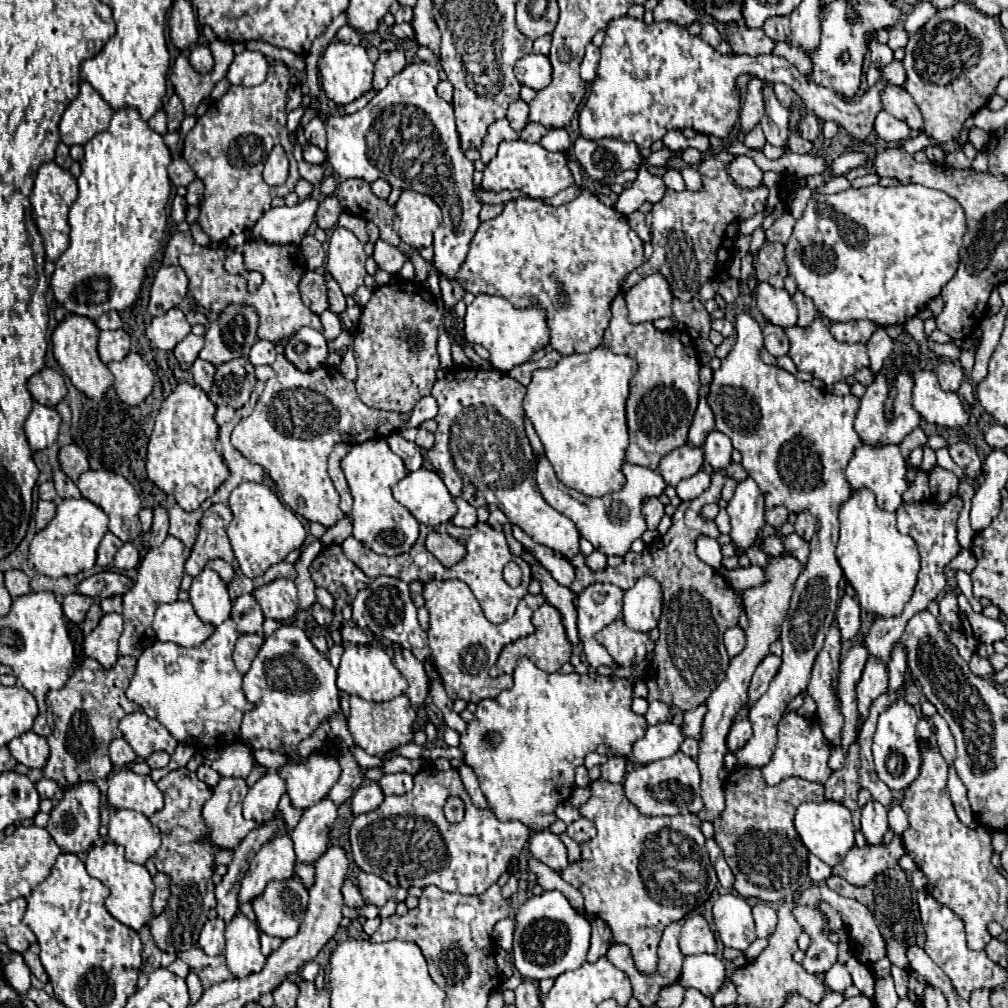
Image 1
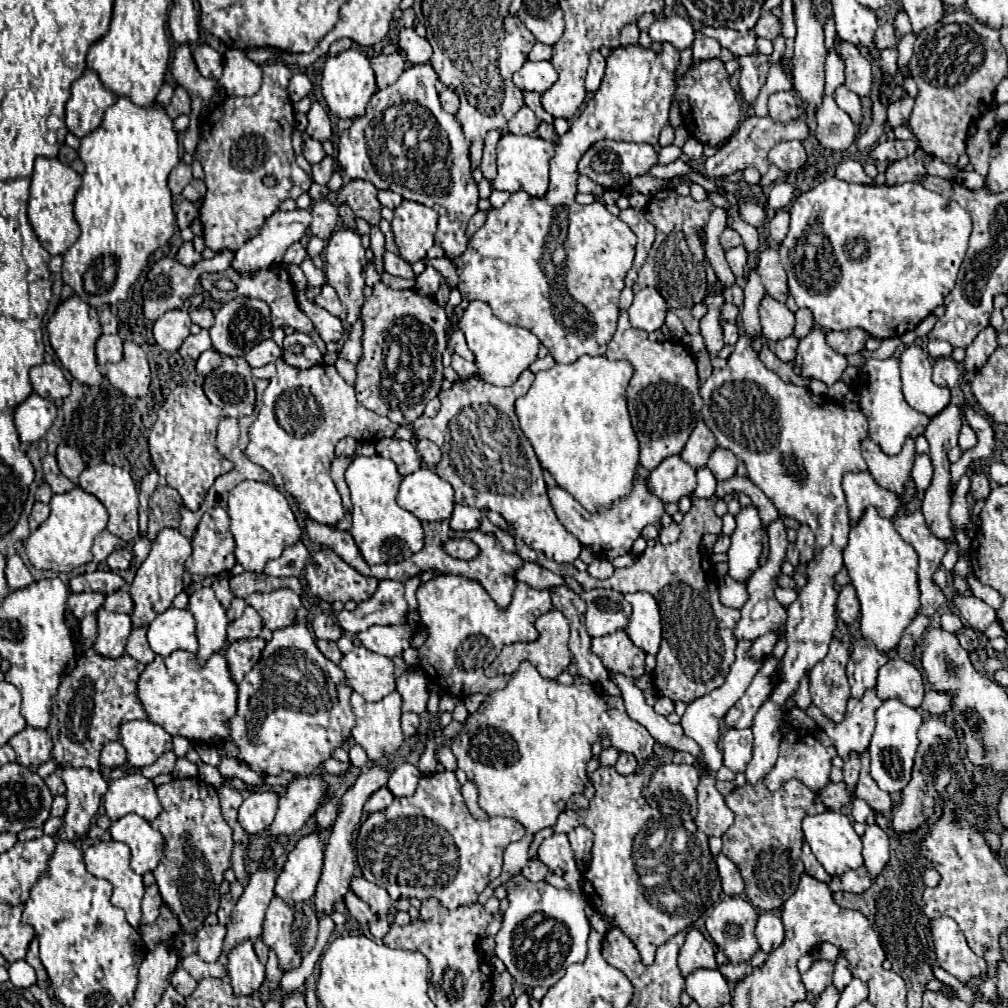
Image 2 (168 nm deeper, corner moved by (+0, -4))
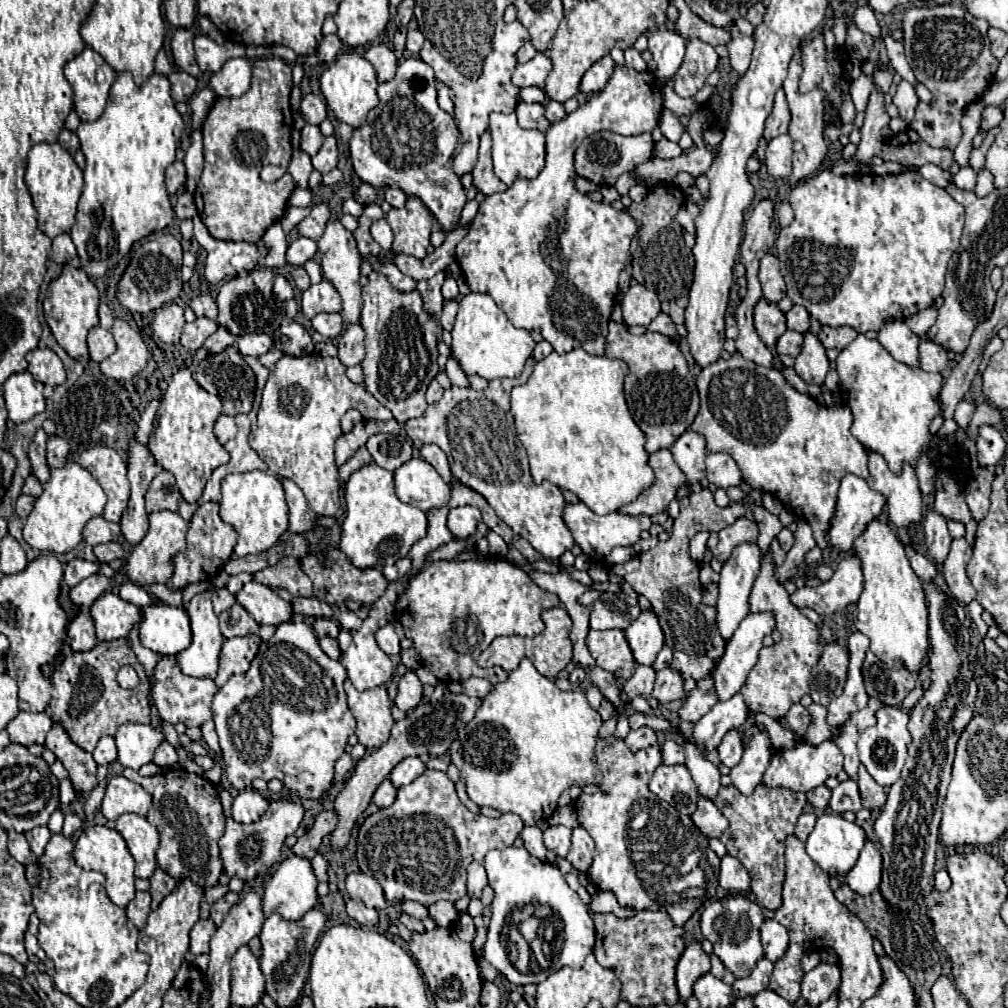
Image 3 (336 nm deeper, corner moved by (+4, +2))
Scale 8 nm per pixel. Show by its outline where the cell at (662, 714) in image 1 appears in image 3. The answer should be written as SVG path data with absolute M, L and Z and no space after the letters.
M666 667L656 671L656 681L654 681L654 691L652 697L658 699L660 703L670 703L676 699L684 697L684 679L676 669Z

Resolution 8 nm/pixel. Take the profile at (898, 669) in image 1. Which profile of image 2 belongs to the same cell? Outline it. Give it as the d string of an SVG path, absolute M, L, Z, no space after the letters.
M886 699L876 709L876 729L868 745L868 753L872 759L870 775L880 789L888 793L900 793L908 785L908 779L912 779L912 765L918 747L920 723L922 723L922 715L916 709L900 703L900 699Z

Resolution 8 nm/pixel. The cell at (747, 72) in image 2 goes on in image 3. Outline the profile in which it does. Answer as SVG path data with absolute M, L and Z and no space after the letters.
M734 23L728 25L728 31L732 33L732 41L728 43L730 63L732 63L732 67L742 75L742 73L748 69L748 65L750 65L750 57L752 57L754 41L752 41L752 37L742 35Z

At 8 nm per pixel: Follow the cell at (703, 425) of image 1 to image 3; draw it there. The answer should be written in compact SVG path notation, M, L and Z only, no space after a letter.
M684 431L676 443L670 447L676 465L686 475L686 485L698 485L704 477L704 457L706 457L706 441L700 433Z

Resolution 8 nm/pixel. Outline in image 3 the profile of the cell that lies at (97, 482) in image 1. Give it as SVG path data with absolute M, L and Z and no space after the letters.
M96 445L92 449L82 451L78 457L78 463L94 475L94 479L100 483L100 487L104 489L108 497L102 517L118 523L128 505L128 497L130 497L126 463L114 449L106 445Z

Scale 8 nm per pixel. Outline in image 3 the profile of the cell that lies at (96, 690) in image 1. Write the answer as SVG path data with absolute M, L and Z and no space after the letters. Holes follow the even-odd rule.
M126 639L102 641L94 649L84 653L72 653L62 661L60 667L52 673L52 701L50 711L52 719L60 721L72 741L84 751L94 751L96 743L104 735L116 735L116 729L122 723L150 723L150 703L148 703L148 677L144 667L136 659L134 651L128 647ZM122 665L132 665L140 677L136 689L122 689L116 681L116 673Z

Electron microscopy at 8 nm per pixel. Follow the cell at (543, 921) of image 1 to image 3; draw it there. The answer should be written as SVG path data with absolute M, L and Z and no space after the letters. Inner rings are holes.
M506 847L506 849L494 849L486 855L484 867L490 879L490 887L494 889L494 901L490 905L492 909L492 919L488 925L488 941L484 945L484 959L498 971L502 973L510 983L514 985L528 985L528 983L542 983L548 979L550 973L558 971L560 967L568 965L572 969L580 969L584 965L586 955L592 953L594 949L594 921L588 915L586 905L578 897L576 891L568 887L564 881L564 875L558 871L558 867L544 863L536 857L532 857L526 847ZM524 905L548 905L554 915L558 915L562 923L560 939L562 943L556 943L556 931L554 937L548 939L552 943L542 943L542 953L544 959L536 959L532 945L528 945L530 955L528 963L524 961L526 967L522 965L522 957L518 953L518 945L510 939L510 929L514 923L520 923L524 917L516 915L516 911L522 911Z

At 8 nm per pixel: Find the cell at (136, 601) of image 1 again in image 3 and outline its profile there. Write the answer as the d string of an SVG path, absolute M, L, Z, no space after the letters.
M156 511L150 513L150 529L146 537L132 549L128 563L126 563L126 575L134 585L150 585L150 583L166 583L172 577L172 563L170 557L178 551L186 549L186 531L188 523L172 511Z

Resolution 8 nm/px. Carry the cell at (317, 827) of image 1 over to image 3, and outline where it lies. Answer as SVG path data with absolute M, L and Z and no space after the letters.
M288 857L284 859L276 873L272 875L270 883L266 885L266 891L264 891L264 897L262 897L262 909L264 909L264 915L270 917L272 913L280 913L286 921L298 921L300 917L304 917L304 913L308 913L308 909L312 909L318 901L318 893L316 893L316 877L312 873L312 867L310 867L310 861L302 859L302 857Z

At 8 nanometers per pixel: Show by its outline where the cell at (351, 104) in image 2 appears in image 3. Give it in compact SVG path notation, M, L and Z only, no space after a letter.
M342 53L320 77L320 89L326 97L328 109L332 109L332 113L338 121L348 123L354 129L364 125L370 109L374 109L380 103L378 95L376 95L376 87L378 87L376 71L358 53Z

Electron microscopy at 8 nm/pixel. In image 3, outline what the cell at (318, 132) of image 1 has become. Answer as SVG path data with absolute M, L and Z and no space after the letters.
M308 93L302 97L300 111L302 111L306 123L320 125L326 119L326 101L314 93Z

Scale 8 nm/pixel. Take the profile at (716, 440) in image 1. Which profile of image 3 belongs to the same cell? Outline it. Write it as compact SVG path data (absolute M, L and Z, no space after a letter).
M708 453L706 455L706 477L716 487L728 489L742 483L742 473L736 461L728 453Z

